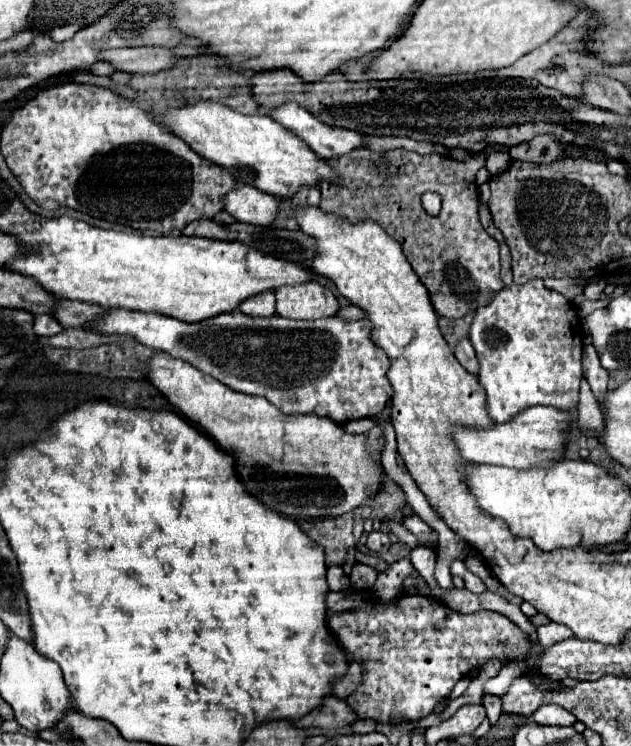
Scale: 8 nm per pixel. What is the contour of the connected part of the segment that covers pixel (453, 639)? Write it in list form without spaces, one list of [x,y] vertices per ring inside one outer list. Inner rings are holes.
[[[403,596],[393,602],[365,602],[359,610],[331,614],[329,628],[341,642],[343,650],[363,666],[363,682],[357,692],[347,698],[347,704],[357,712],[357,716],[373,718],[379,724],[389,724],[393,714],[403,714],[403,722],[419,720],[431,714],[435,704],[447,698],[451,688],[473,668],[483,668],[485,662],[493,658],[503,664],[523,660],[531,650],[529,634],[521,632],[509,618],[491,610],[459,614],[431,596]]]

